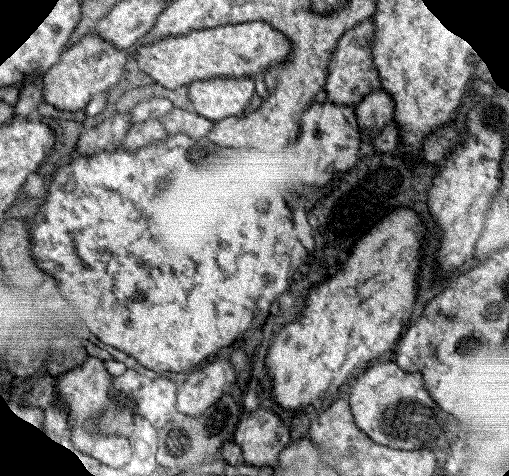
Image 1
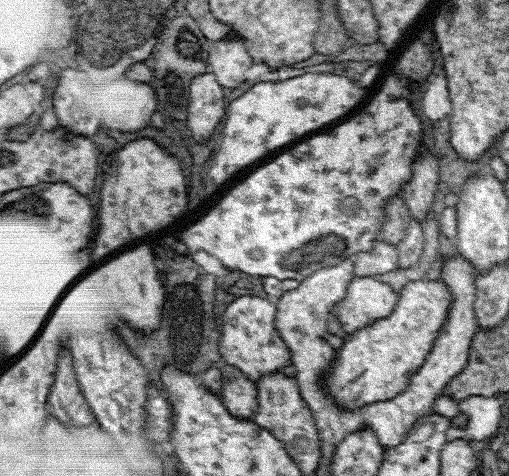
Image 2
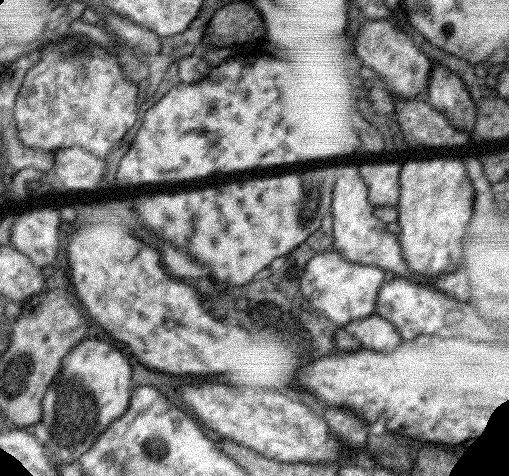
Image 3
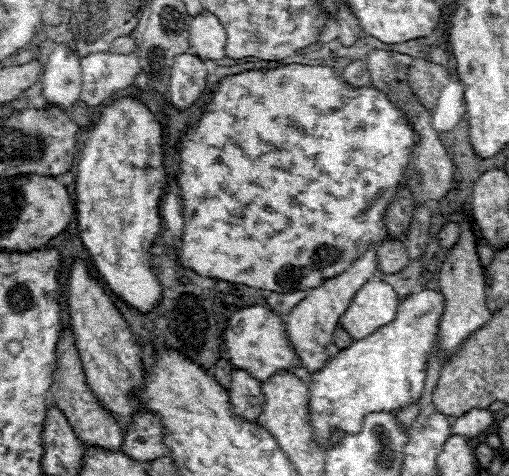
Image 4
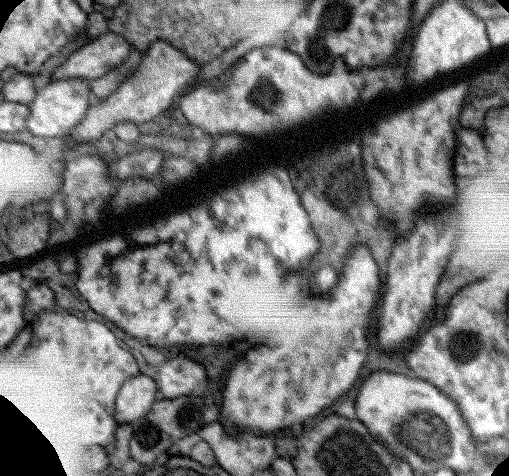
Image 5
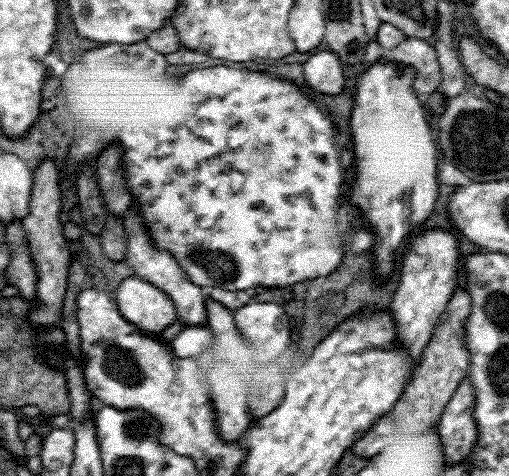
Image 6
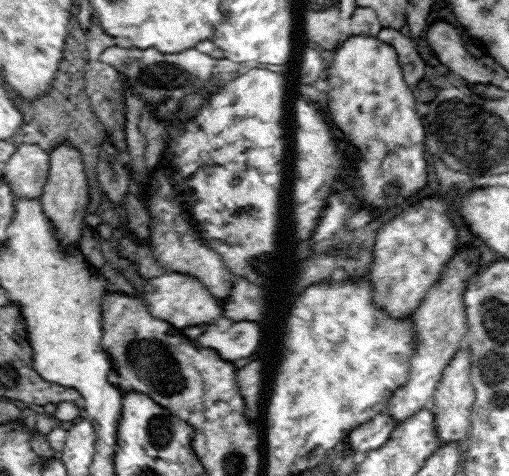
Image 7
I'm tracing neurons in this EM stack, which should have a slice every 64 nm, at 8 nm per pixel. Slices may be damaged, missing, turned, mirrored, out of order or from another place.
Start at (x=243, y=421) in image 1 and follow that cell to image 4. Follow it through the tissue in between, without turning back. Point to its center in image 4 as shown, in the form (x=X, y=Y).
(x=103, y=75)

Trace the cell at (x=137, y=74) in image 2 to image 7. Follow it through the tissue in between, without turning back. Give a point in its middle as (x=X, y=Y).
(x=363, y=22)

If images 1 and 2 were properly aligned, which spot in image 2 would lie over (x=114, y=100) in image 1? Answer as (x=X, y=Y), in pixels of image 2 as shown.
(x=442, y=236)

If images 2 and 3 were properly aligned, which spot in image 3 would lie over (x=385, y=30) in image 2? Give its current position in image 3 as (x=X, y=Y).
(x=155, y=20)

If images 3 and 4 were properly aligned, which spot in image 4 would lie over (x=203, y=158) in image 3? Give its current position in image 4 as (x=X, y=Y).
(x=299, y=131)

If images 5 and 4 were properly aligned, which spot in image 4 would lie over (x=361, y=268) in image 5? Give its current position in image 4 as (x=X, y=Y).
(x=133, y=281)

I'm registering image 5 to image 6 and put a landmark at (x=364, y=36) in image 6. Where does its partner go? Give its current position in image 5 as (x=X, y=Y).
(x=182, y=437)

